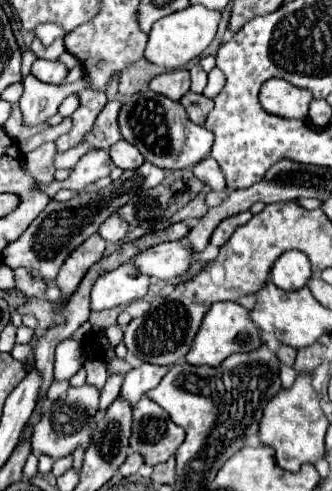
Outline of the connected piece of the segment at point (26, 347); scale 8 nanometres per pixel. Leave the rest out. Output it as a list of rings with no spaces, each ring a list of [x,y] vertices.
[[[16,344],[11,351],[11,355],[23,364],[27,364],[27,361],[30,361],[35,357],[34,348],[31,344]]]

